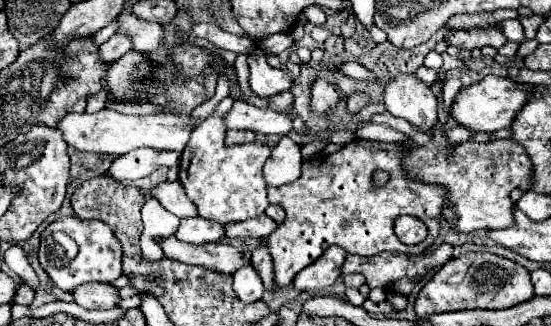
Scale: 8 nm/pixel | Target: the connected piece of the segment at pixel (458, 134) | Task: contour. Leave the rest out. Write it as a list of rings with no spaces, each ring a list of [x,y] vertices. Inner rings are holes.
[[[455,127],[455,129],[451,129],[449,131],[449,141],[451,143],[455,143],[455,145],[461,145],[461,143],[465,143],[465,141],[469,141],[471,137],[475,135],[475,131],[471,131],[471,129],[467,129],[467,127]]]

